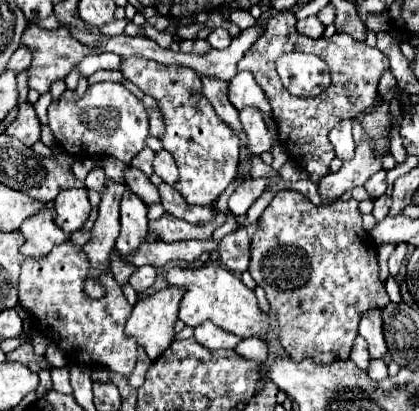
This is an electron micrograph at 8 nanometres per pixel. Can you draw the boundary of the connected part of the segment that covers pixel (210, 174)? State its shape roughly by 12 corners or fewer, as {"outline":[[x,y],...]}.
{"outline":[[135,56],[119,72],[157,100],[187,204],[237,176],[239,136],[191,68]]}

